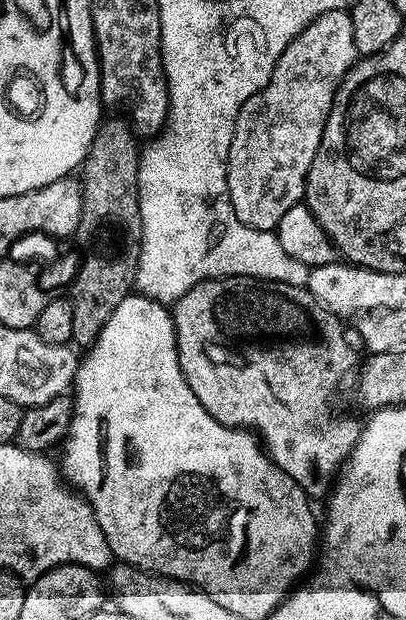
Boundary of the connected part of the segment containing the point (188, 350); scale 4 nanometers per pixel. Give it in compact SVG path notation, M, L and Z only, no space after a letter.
M220 276L216 280L200 282L196 286L192 286L192 290L188 290L188 294L184 294L180 299L174 301L172 315L180 370L188 382L192 394L196 394L200 406L204 406L204 410L208 410L208 414L212 414L212 418L216 418L221 424L228 425L229 428L245 428L255 433L274 464L284 470L284 474L288 474L288 478L295 480L306 491L307 496L317 498L317 496L323 495L322 497L325 497L331 491L336 477L343 471L346 461L350 458L350 451L356 446L364 427L361 419L358 421L354 416L341 416L340 413L334 412L334 395L337 394L342 379L350 371L352 371L351 373L355 371L360 360L360 356L354 353L354 348L350 345L345 330L342 329L343 321L334 313L329 312L323 304L316 302L316 298L305 287L288 286L284 282L275 280L256 280L252 276Z

